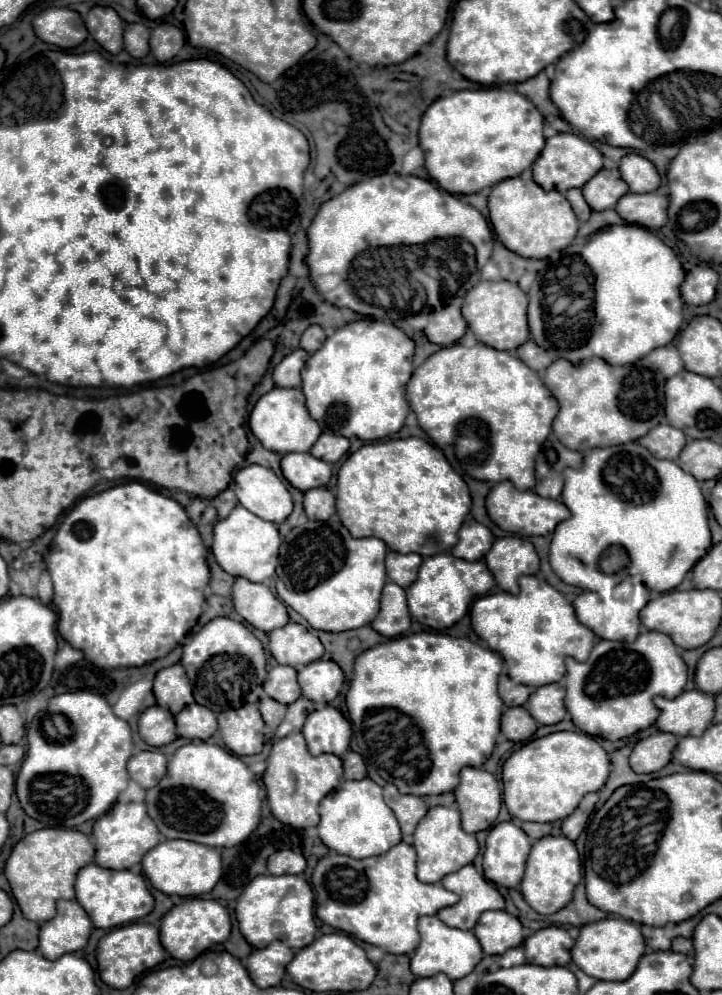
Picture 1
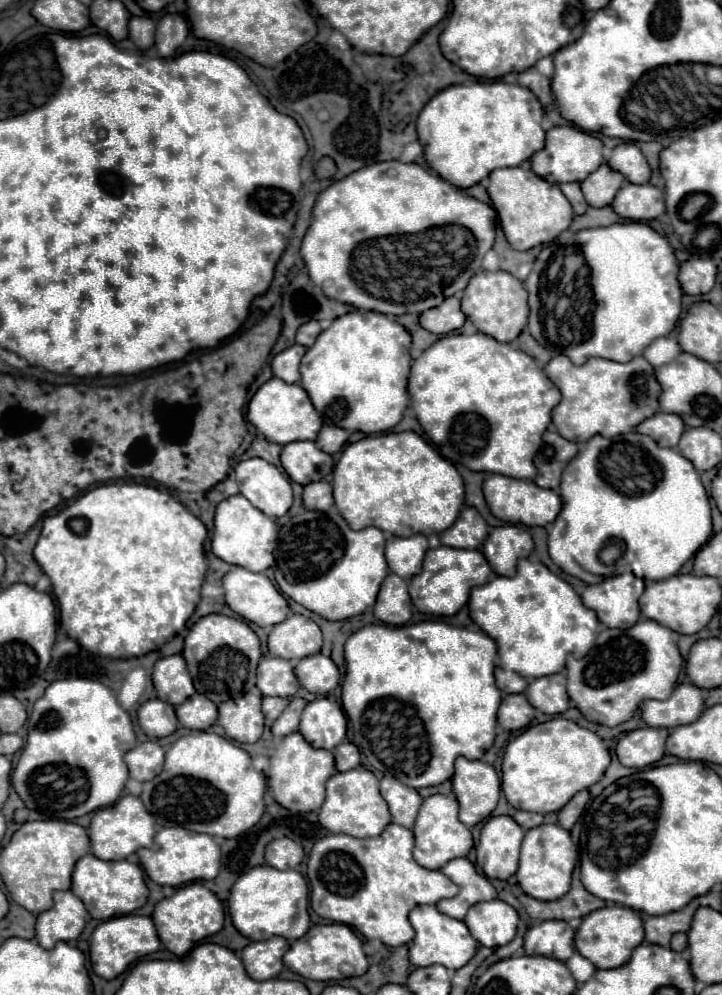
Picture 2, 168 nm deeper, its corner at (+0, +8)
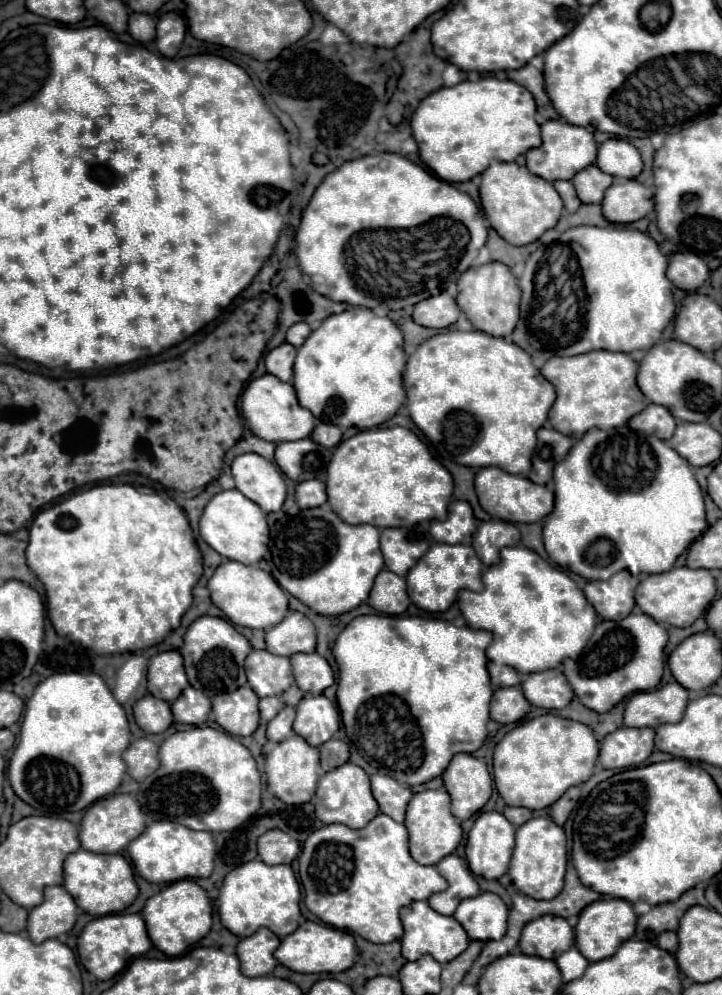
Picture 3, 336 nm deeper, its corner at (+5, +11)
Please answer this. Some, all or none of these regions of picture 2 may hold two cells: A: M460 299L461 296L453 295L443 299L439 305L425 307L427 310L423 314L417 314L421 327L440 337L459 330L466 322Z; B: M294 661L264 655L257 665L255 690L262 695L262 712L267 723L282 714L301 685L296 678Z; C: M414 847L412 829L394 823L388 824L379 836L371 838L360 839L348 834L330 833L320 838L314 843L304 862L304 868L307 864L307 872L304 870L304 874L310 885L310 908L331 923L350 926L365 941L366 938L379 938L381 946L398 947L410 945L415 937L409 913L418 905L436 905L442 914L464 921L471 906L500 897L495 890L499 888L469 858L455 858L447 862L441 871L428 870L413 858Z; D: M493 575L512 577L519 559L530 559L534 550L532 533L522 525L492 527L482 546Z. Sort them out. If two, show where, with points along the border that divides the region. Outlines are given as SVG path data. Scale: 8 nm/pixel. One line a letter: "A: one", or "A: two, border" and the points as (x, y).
A: one
B: two, border (262, 697), (264, 695), (281, 696), (289, 699)
C: two, border (440, 872), (444, 873), (458, 887), (458, 891), (453, 897), (440, 899), (435, 904)
D: one

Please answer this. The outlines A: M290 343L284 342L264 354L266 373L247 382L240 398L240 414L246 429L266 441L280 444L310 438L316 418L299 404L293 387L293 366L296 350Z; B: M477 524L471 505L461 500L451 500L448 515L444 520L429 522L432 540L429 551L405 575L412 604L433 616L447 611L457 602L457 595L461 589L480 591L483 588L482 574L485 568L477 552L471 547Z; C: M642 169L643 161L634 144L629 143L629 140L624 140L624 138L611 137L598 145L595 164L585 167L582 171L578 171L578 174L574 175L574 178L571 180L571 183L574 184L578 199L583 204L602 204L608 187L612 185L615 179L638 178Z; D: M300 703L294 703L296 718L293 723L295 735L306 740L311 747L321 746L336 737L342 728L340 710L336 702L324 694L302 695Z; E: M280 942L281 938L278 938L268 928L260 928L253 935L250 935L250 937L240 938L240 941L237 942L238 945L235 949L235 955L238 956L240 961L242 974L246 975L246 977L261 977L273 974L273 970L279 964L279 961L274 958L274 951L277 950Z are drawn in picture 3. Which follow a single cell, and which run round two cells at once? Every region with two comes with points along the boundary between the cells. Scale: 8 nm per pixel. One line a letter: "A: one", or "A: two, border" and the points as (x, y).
A: two, border (266, 372), (274, 374), (281, 380), (292, 382)
B: two, border (432, 542), (451, 544), (470, 544)
C: two, border (595, 164), (607, 174), (612, 174), (616, 178)
D: one
E: one

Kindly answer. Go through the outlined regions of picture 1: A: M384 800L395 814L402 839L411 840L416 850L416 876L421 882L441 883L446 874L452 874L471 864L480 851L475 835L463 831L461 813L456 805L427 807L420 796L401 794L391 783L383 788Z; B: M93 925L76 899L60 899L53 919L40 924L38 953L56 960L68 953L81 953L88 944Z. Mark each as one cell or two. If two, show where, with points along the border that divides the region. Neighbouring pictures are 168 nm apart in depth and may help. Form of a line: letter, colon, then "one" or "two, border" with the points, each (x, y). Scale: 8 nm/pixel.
A: two, border (428, 807), (415, 826), (411, 839)
B: one

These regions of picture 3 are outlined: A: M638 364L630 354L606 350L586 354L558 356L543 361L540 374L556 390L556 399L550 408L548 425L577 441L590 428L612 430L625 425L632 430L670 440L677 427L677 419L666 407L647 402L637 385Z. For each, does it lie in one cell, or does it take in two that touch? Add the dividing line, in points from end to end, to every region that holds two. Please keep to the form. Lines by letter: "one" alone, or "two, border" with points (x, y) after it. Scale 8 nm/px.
A: two, border (648, 403), (631, 417), (626, 424)

